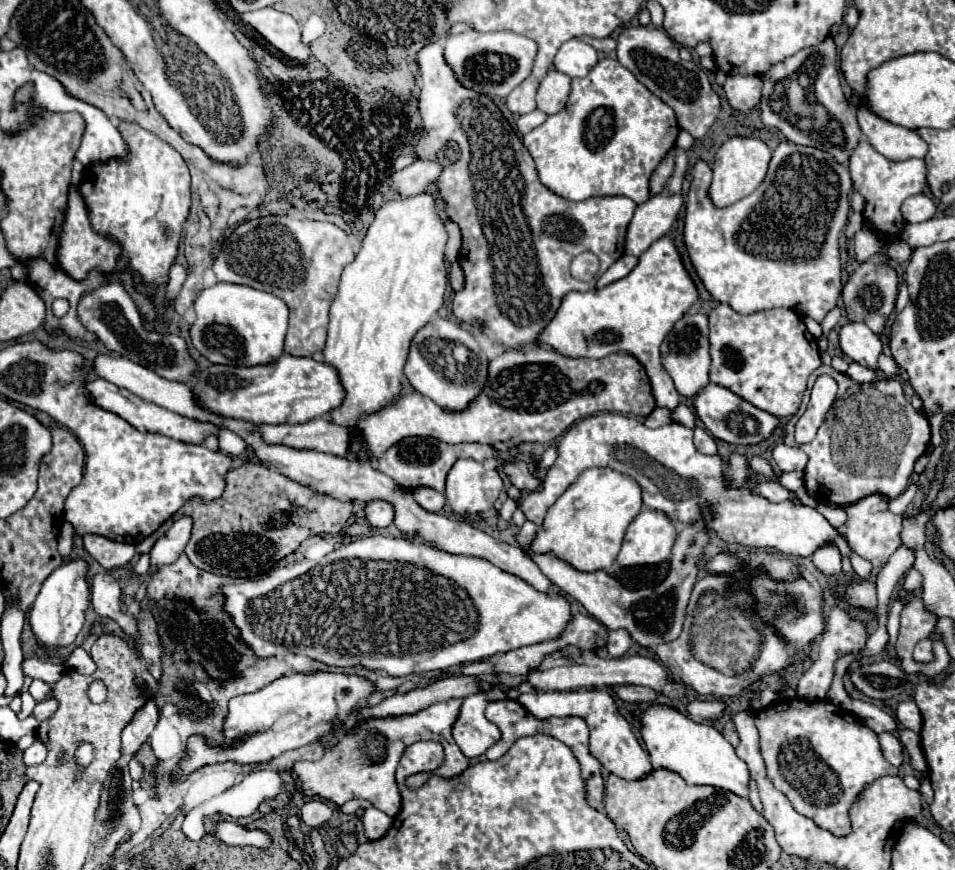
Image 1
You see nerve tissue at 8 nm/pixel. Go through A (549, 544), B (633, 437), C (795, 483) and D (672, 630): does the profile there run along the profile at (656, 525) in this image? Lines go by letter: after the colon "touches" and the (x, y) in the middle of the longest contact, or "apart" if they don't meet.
A: touches (624, 533)
B: touches (661, 512)
C: apart
D: touches (673, 544)

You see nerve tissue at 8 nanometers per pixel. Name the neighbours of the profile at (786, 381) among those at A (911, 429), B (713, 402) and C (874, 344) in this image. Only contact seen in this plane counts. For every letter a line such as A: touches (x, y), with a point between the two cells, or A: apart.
A: touches (814, 370)
B: touches (745, 399)
C: apart

